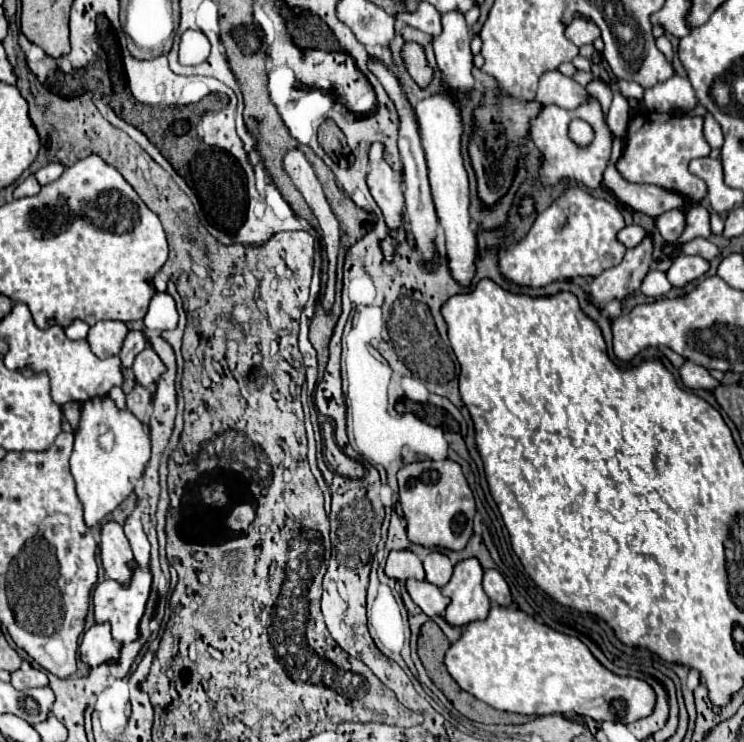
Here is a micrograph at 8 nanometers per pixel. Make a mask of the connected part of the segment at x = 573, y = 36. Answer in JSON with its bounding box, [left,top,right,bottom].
[565,17,599,47]

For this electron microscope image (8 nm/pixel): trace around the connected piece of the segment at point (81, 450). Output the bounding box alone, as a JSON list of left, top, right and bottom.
[71,397,149,529]

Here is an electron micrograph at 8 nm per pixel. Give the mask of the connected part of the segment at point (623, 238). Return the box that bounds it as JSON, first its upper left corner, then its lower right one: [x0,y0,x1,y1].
[617,225,645,249]

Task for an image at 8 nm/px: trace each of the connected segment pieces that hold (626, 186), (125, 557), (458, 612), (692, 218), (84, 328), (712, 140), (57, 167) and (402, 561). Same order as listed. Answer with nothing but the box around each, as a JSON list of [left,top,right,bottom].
[[603,163,687,217],[101,523,133,585],[441,557,489,627],[661,205,711,257],[65,321,89,341],[703,113,723,147],[35,161,65,185],[385,551,425,581]]

